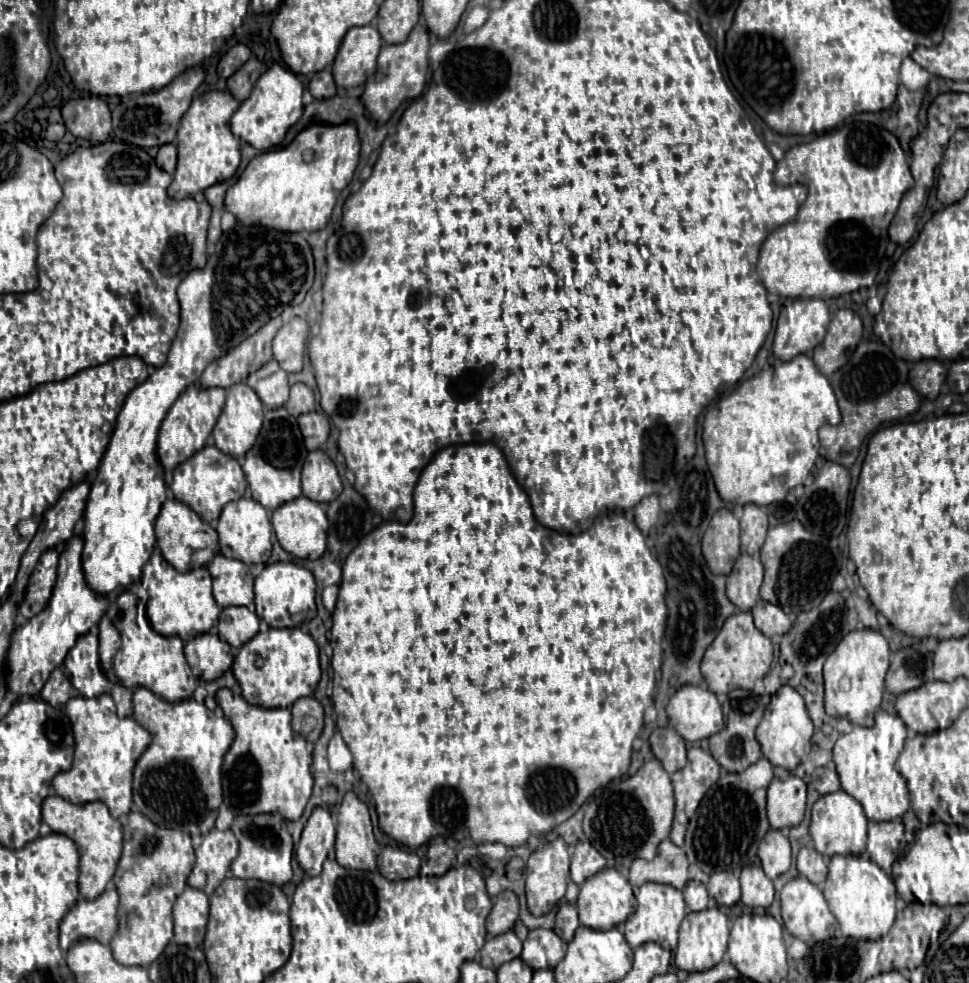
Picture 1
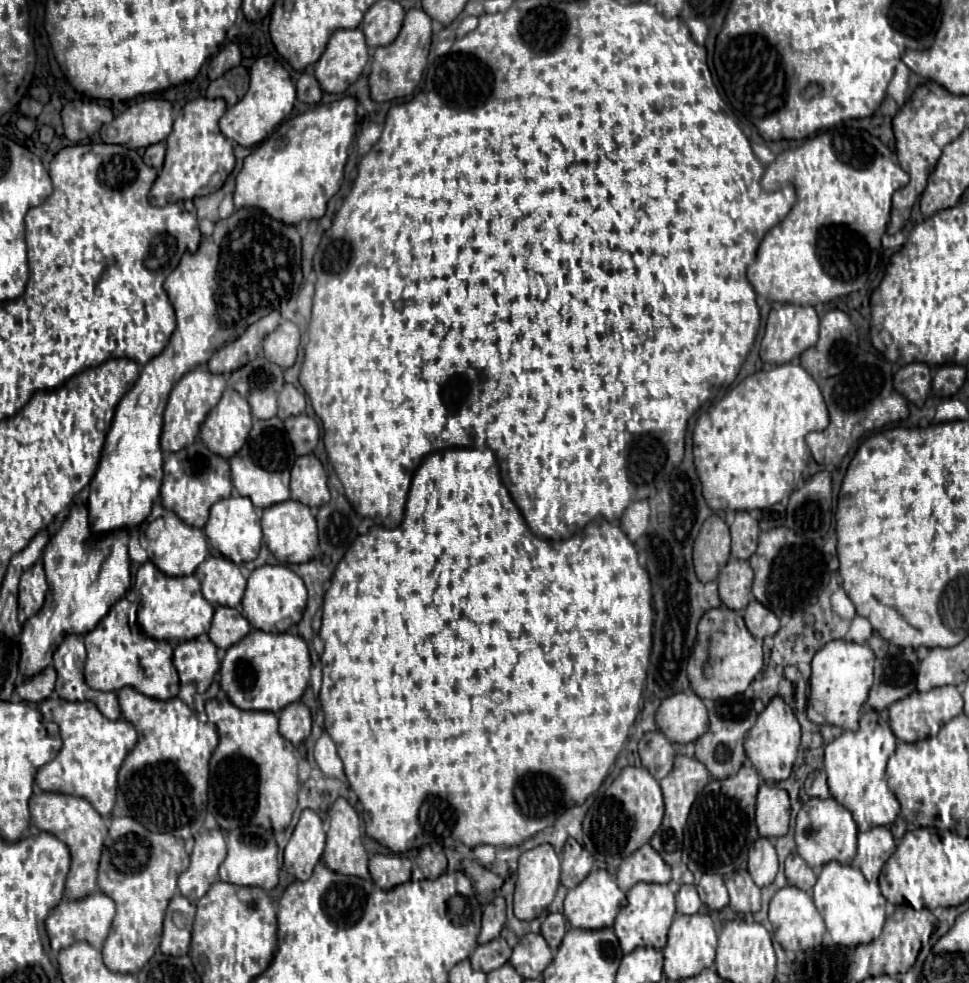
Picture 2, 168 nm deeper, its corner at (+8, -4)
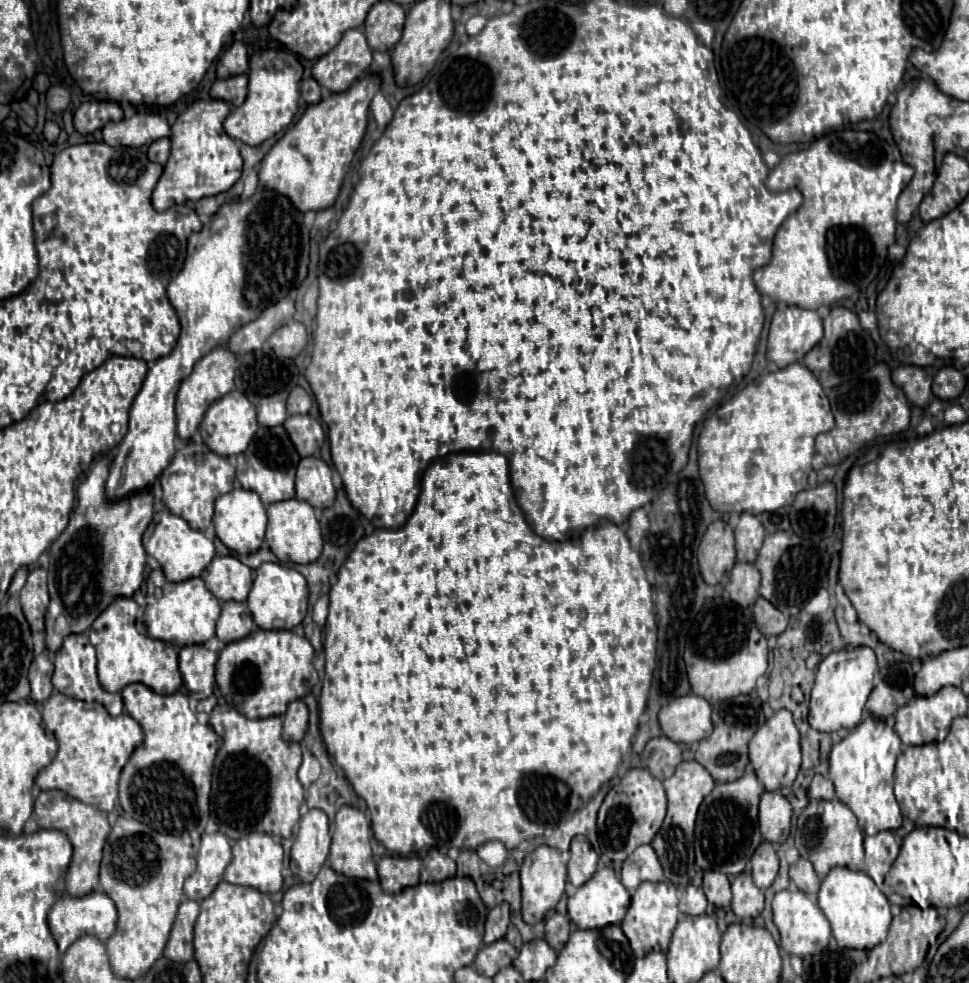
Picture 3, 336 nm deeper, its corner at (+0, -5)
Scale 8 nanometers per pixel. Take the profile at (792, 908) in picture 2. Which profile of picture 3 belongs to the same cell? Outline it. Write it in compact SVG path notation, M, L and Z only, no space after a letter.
M786 889L776 893L772 901L772 913L774 913L774 925L780 931L780 945L788 955L806 957L806 955L816 955L828 947L832 935L830 923L820 911L820 907L814 901L810 901L802 891Z

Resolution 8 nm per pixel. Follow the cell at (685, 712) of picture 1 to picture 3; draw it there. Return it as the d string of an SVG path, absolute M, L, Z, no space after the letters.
M698 695L676 697L660 709L658 723L662 733L676 743L696 743L712 733L710 703Z

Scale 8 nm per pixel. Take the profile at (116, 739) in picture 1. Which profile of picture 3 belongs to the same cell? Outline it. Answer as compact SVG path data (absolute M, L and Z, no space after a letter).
M52 693L42 705L42 721L46 729L54 729L58 741L58 755L36 775L36 785L42 791L60 789L66 795L90 803L100 811L112 811L118 799L118 779L128 755L140 745L144 733L140 725L128 715L110 715L100 703L76 701L64 693Z

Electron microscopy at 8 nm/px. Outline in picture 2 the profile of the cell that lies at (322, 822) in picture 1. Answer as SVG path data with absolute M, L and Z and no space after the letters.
M304 810L284 850L284 866L298 880L308 880L324 852L324 844L326 834L320 816L314 810Z

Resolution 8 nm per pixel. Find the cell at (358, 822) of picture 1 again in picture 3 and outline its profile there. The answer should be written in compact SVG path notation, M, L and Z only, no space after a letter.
M342 807L336 813L336 829L332 833L330 867L346 877L378 881L376 863L370 851L370 825L362 811Z

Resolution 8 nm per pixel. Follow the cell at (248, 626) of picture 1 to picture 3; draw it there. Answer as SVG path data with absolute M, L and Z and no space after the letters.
M226 601L222 605L222 613L220 613L220 635L218 635L218 623L216 623L216 637L222 643L230 643L230 641L242 639L252 629L254 629L254 621L252 621L252 615L250 615L246 603Z

